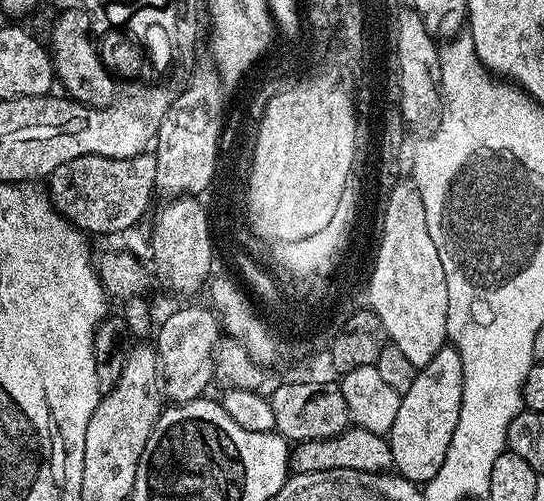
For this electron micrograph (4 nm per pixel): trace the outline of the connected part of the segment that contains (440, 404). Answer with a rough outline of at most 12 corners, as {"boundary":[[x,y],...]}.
{"boundary":[[462,359],[419,366],[386,435],[408,481],[442,471],[462,411]]}

